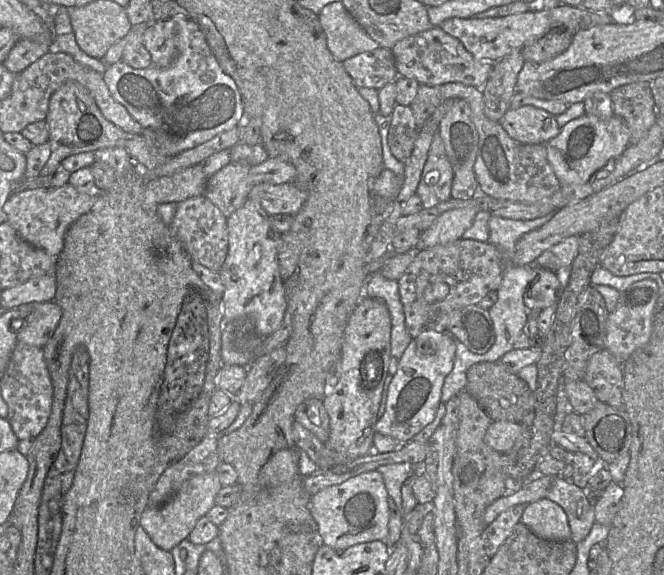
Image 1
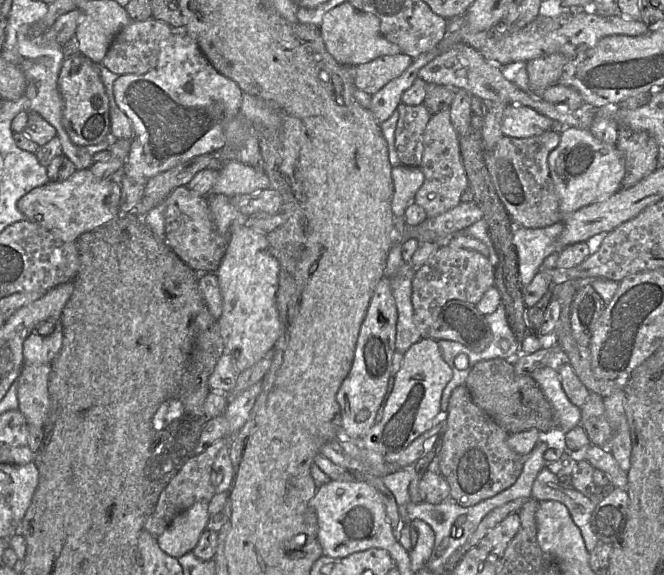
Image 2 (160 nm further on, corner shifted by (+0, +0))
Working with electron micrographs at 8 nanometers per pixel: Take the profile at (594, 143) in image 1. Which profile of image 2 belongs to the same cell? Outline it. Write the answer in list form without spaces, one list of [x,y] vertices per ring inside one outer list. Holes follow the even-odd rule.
[[[565,127],[559,145],[548,156],[548,166],[559,198],[561,221],[578,209],[606,200],[621,189],[624,157],[616,145],[598,140],[588,129]]]

